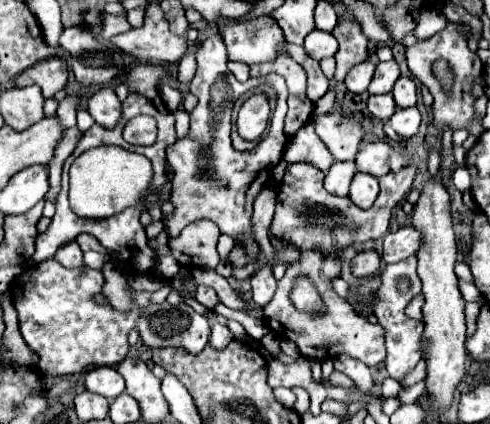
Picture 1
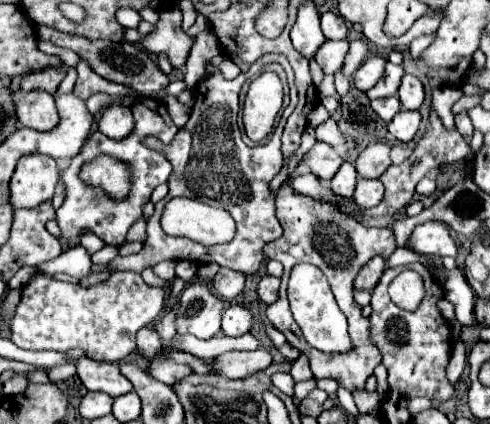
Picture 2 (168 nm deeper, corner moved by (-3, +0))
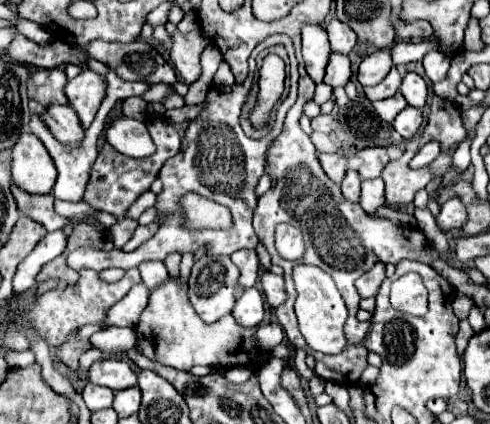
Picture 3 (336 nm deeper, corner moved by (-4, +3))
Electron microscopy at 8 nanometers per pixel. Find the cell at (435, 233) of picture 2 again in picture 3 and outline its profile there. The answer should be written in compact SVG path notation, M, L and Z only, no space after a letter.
M452 197L452 199L448 199L448 201L442 205L440 215L436 217L436 223L438 223L440 229L450 231L450 229L454 229L454 227L458 229L460 225L464 225L466 219L468 219L468 215L466 215L466 209L464 209L462 201L456 199L456 197Z

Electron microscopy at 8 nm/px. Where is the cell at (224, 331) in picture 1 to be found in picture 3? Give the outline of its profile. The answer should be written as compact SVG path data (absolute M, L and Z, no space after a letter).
M256 287L246 289L242 293L242 297L236 301L232 315L244 327L260 325L260 321L264 319L264 299L262 299L262 293Z

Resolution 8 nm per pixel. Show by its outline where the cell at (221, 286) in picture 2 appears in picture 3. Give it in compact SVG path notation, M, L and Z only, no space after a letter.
M240 249L240 251L232 253L232 261L234 261L234 263L238 265L238 269L240 269L238 285L240 285L240 287L252 287L252 285L256 283L258 267L260 267L260 261L258 261L256 251L252 251L252 249Z

